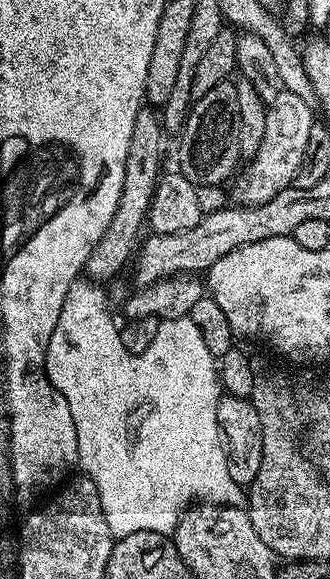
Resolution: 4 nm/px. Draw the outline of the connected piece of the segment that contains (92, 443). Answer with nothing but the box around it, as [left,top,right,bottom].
[46,279,244,538]

